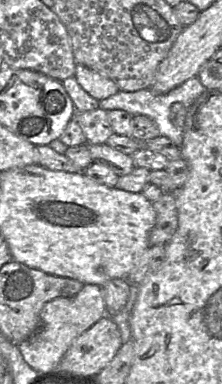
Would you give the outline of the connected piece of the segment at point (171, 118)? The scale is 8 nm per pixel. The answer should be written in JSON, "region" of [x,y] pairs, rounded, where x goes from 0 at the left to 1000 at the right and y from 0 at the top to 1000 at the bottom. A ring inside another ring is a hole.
{"region":[[[869,201],[748,245],[703,245],[676,229],[608,240],[536,234],[523,245],[450,260],[446,276],[473,289],[536,284],[572,289],[595,302],[667,302],[707,320],[725,354],[761,359],[779,372],[815,383],[847,289],[923,234],[928,229],[905,219],[892,201]]]}

